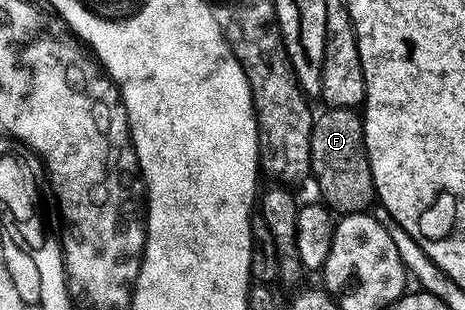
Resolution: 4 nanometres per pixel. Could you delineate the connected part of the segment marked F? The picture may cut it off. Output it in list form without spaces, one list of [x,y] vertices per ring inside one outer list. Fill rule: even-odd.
[[[331,107],[323,110],[325,113],[315,118],[312,123],[312,134],[310,135],[310,177],[316,180],[316,189],[320,192],[319,200],[329,210],[337,214],[362,213],[369,208],[368,204],[376,197],[374,179],[370,171],[370,159],[364,142],[364,122],[361,114],[356,109],[333,109]]]

